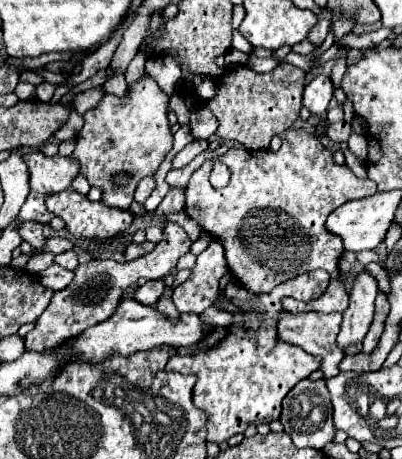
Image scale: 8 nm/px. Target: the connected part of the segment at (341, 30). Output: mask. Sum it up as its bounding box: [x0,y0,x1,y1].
[331,18,353,46]

